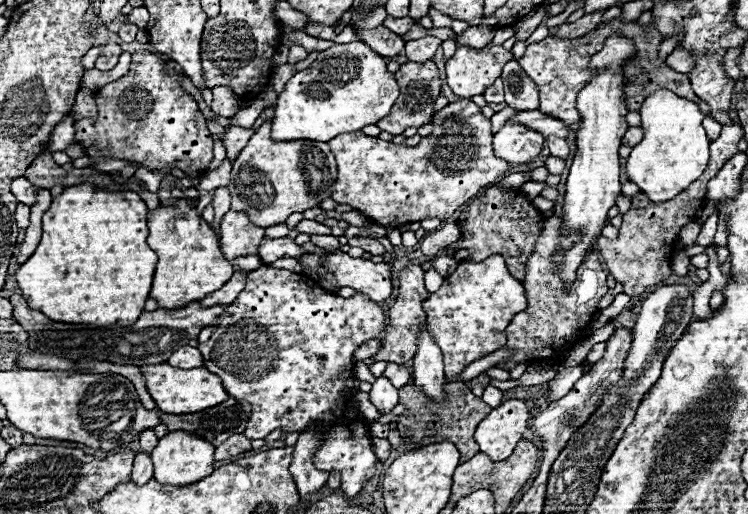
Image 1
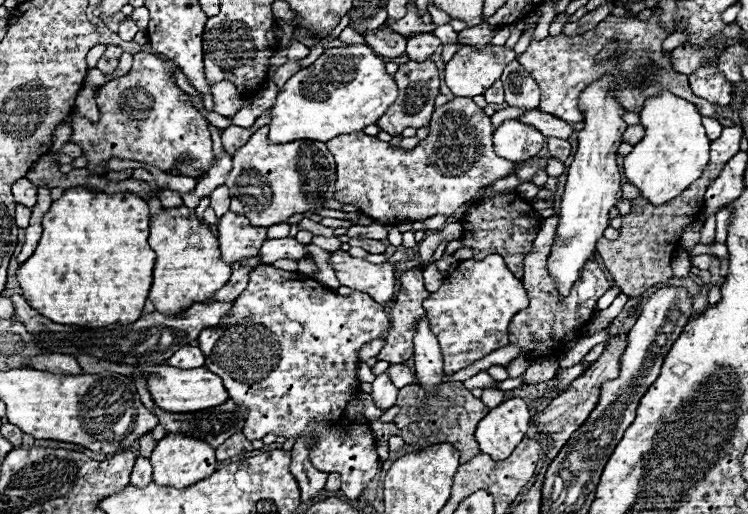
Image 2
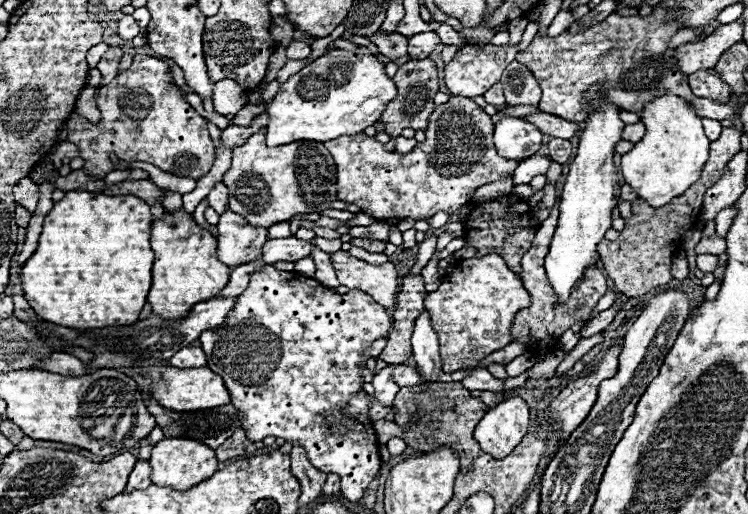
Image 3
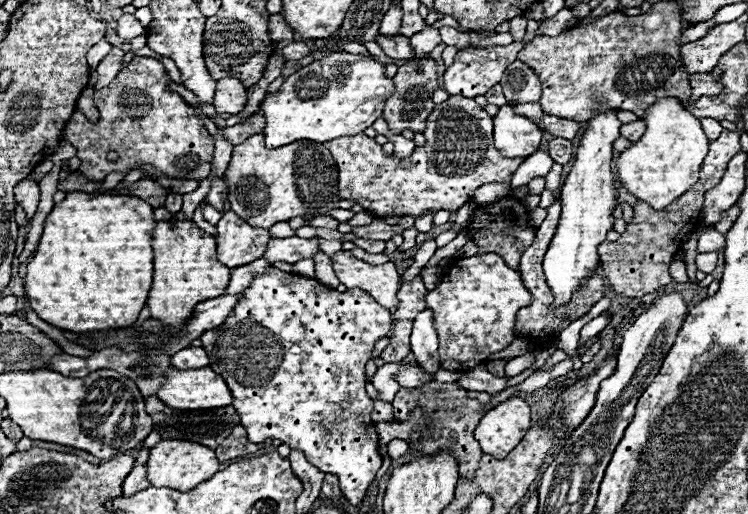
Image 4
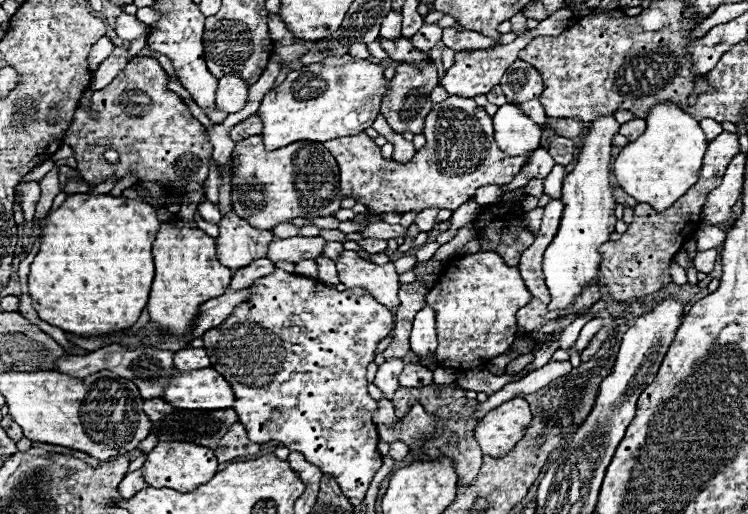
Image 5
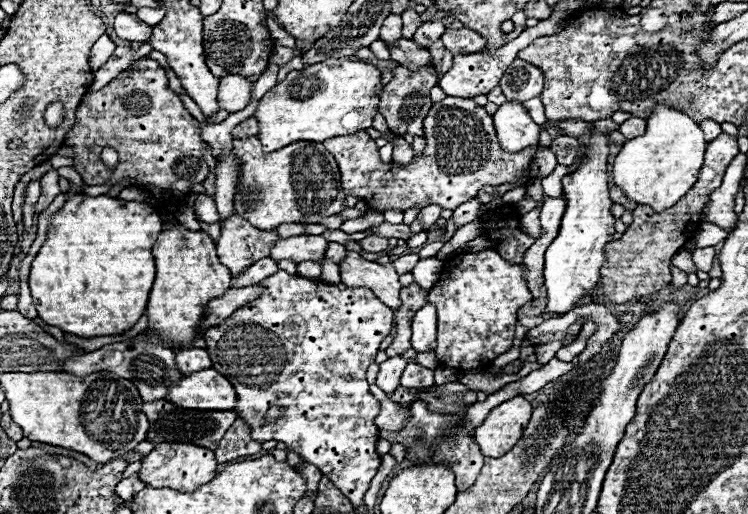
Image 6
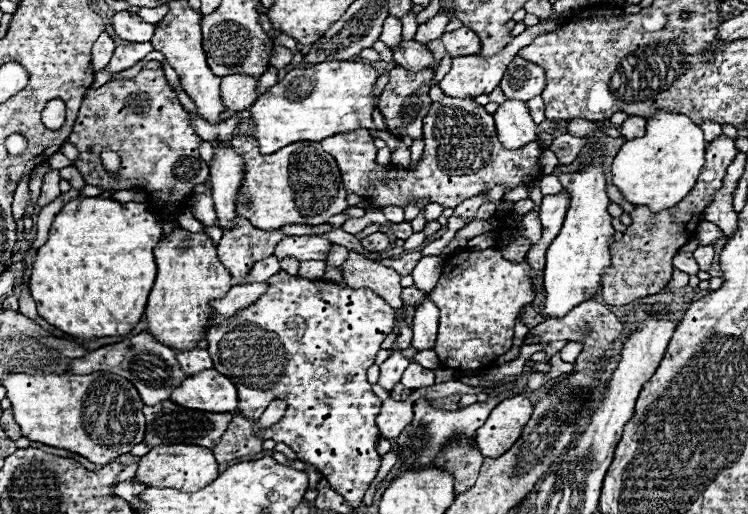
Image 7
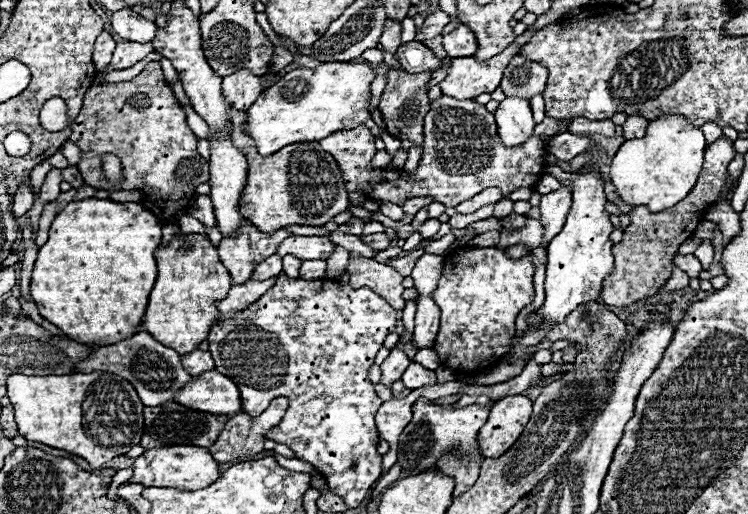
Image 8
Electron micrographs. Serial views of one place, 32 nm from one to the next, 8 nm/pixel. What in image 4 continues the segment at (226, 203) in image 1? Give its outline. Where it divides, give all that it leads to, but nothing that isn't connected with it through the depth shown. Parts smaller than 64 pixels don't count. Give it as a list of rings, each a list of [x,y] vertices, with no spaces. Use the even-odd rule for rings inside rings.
[[[215,176],[212,178],[211,187],[207,194],[206,201],[219,212],[224,211],[225,194],[227,193],[225,181]]]

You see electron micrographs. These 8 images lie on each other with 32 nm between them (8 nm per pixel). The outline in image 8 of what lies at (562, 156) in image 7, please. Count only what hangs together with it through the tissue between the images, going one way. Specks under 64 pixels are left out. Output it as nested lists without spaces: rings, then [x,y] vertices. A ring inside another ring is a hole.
[[[564,132],[564,134],[558,134],[548,150],[560,160],[560,162],[570,162],[576,154],[582,154],[586,152],[594,142],[586,136],[576,136],[576,134],[570,134],[570,132]]]

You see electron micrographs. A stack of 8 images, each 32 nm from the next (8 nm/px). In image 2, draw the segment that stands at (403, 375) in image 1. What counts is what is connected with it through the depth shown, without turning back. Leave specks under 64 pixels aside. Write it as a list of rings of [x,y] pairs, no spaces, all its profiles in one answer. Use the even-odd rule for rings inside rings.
[[[390,364],[388,366],[388,376],[398,388],[402,388],[406,384],[416,384],[414,372],[408,366],[404,366],[404,364]]]

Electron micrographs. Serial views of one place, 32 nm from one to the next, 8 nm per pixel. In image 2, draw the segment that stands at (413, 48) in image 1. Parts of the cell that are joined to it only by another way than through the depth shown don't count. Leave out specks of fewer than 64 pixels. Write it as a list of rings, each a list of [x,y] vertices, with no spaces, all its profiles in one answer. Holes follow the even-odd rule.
[[[426,32],[426,34],[414,36],[414,38],[408,40],[406,56],[410,60],[414,60],[414,62],[424,62],[424,60],[428,60],[436,52],[438,46],[440,46],[440,40],[434,34]]]

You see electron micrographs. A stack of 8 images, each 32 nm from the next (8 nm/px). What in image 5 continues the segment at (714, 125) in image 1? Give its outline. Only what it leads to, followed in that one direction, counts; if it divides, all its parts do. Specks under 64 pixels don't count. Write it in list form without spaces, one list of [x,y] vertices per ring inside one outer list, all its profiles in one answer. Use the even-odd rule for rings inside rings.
[[[700,120],[700,126],[706,134],[706,140],[714,140],[722,132],[722,126],[716,120]]]

